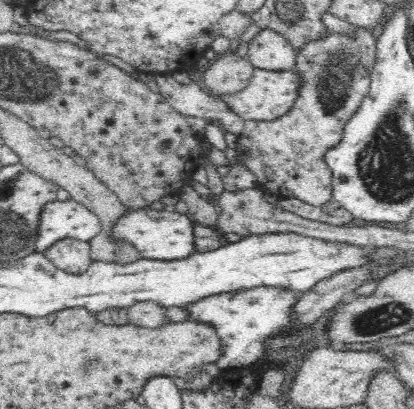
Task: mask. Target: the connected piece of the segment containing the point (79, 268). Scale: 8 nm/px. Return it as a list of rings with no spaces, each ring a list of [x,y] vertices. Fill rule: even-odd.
[[[68,238],[56,241],[42,252],[58,269],[70,274],[84,273],[91,261],[89,242]]]

